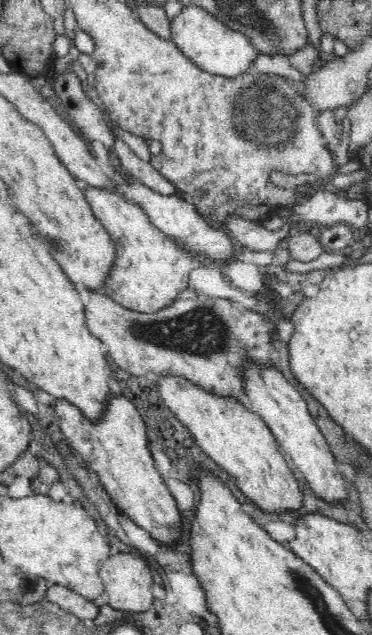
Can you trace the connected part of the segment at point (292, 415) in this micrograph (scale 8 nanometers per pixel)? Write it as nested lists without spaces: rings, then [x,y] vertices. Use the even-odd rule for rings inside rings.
[[[249,365],[245,371],[244,403],[249,412],[257,413],[267,424],[281,448],[289,454],[291,462],[303,472],[316,496],[335,504],[347,498],[345,478],[335,466],[335,457],[329,450],[327,440],[307,410],[307,402],[301,398],[297,388],[293,388],[293,384],[285,379],[283,373],[277,368],[261,371],[255,365]]]

